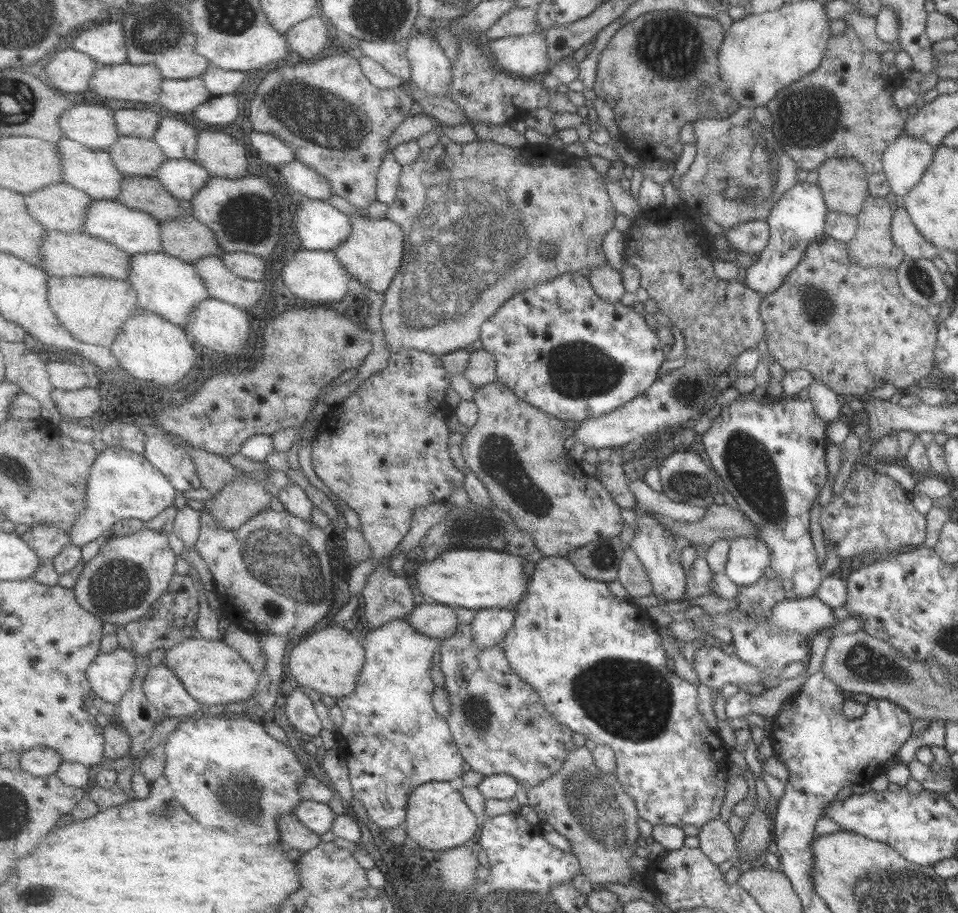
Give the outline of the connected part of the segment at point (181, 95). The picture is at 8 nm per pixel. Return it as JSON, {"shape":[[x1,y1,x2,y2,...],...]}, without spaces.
{"shape":[[204,77,182,79,166,79,163,84,164,93,159,104,174,112,196,112,207,104,215,94,210,92]]}

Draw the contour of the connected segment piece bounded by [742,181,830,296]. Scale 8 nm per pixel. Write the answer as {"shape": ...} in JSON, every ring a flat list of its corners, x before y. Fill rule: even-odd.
{"shape":[[807,181,797,183,786,191,766,220,770,228,768,245,759,253,757,262,746,269,743,283,764,296,778,290,788,273,802,260,808,247,826,238,826,215,829,211,824,193,817,184]]}

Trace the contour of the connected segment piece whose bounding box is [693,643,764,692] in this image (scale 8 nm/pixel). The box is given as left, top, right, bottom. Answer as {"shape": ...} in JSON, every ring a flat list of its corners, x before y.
{"shape":[[711,643,697,652,693,667,700,683,716,688,719,692,726,685,741,687,744,684,764,680,759,668,743,662,736,655,724,654,720,648,714,648]]}

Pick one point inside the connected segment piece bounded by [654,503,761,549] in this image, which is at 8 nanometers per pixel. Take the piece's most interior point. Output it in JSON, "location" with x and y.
{"location":[720,521]}

